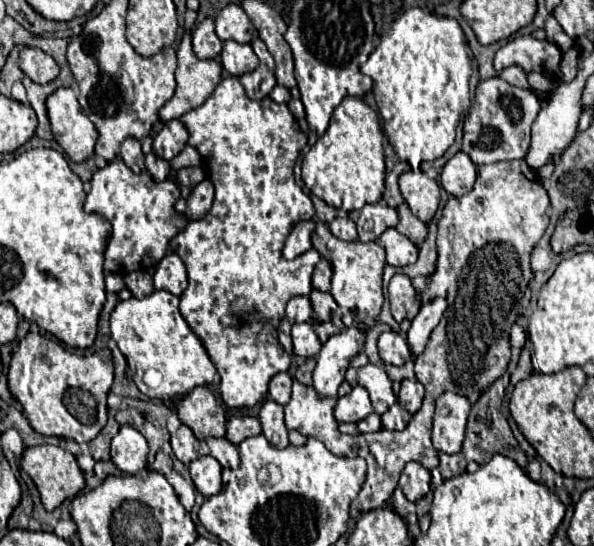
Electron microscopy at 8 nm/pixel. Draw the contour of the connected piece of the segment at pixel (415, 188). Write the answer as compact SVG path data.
M407 171L399 177L399 189L413 215L423 223L429 223L439 207L441 189L437 181L425 177L425 173Z

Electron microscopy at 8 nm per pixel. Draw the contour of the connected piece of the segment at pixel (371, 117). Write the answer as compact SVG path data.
M345 97L341 105L333 111L331 125L325 131L325 135L309 149L309 153L303 157L303 183L305 187L323 199L327 205L343 211L359 211L369 203L379 203L381 195L385 191L385 153L383 153L383 131L379 123L379 115L363 103L359 97Z

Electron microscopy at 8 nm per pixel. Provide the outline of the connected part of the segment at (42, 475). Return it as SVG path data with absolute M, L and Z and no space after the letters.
M37 445L37 447L27 447L21 459L21 469L33 479L41 493L43 507L47 511L53 511L59 507L65 499L75 497L83 487L85 487L85 477L83 471L79 469L73 453L57 447L57 445Z

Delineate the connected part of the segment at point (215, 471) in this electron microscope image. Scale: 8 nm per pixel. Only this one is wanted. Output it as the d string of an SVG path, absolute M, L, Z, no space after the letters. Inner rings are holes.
M211 455L191 461L189 473L197 491L203 497L211 497L221 491L221 465Z

